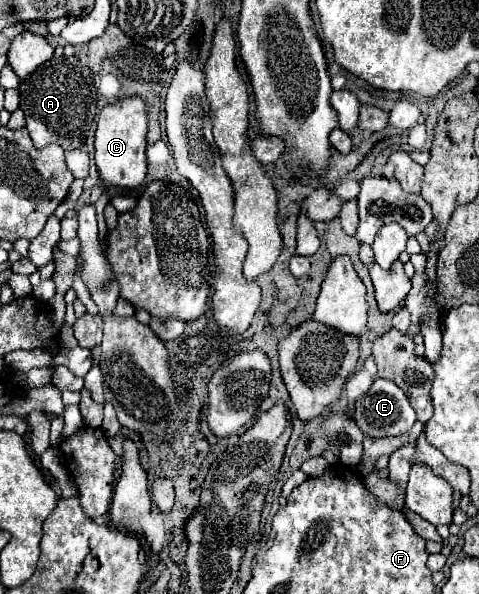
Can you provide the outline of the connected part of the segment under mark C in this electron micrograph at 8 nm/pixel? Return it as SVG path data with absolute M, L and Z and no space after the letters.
M140 96L122 98L102 108L96 130L96 166L104 188L132 192L146 180L146 104Z

